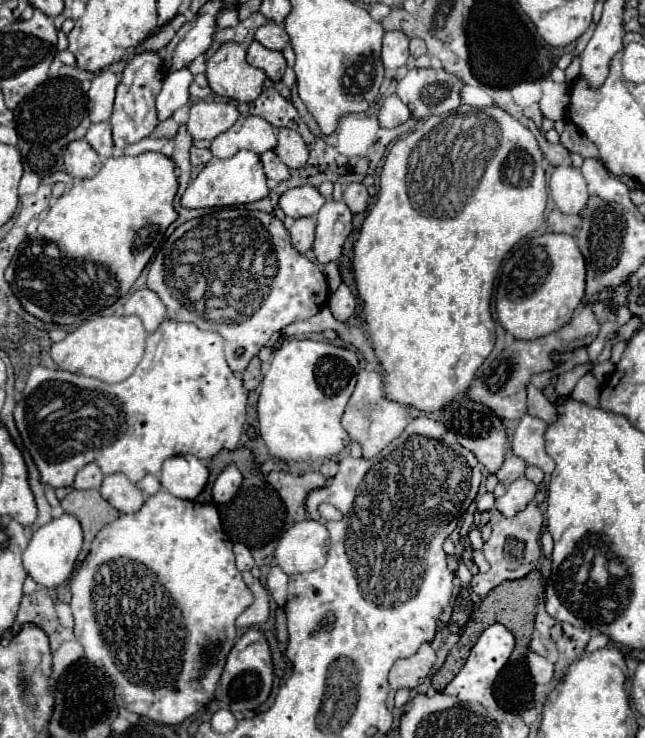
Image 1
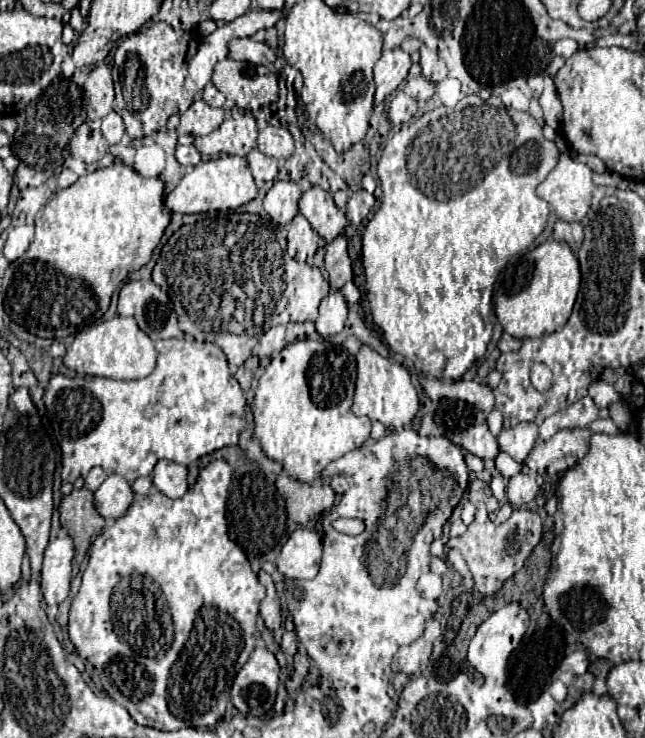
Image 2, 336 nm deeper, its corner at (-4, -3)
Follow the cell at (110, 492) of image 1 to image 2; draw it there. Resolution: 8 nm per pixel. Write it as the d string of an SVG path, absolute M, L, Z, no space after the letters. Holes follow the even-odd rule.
M109 474L95 492L95 508L107 522L121 518L131 502L133 502L131 484L119 474Z

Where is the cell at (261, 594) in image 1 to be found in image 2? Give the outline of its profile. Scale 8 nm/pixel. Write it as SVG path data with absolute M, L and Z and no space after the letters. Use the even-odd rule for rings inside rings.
M259 570L259 580L261 584L265 584L267 588L267 594L261 602L261 616L265 620L265 626L269 630L277 630L283 626L283 618L281 618L281 600L275 592L275 586L273 586L273 580L271 576L265 572L265 570Z

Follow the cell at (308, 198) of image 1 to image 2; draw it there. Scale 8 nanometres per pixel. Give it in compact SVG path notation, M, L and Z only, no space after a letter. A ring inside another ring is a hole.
M279 180L267 190L267 194L263 198L263 208L277 224L285 226L297 214L299 198L301 198L301 190L295 182Z

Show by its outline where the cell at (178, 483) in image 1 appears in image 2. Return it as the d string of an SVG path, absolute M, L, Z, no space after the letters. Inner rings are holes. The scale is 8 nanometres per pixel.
M159 460L153 470L153 484L165 496L181 498L189 488L187 468L181 464L175 464L171 460Z

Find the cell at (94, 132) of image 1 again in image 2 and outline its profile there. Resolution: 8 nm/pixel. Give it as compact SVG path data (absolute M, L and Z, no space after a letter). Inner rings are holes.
M109 112L103 120L101 120L101 132L105 136L105 140L109 144L117 144L121 142L121 136L125 132L125 126L123 126L123 118L117 114L117 112Z

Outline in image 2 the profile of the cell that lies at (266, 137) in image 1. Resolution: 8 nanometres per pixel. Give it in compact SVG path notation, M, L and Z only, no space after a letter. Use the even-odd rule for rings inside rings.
M239 112L227 118L211 134L195 138L193 146L205 156L217 154L237 154L247 156L249 150L257 146L257 124L251 112Z

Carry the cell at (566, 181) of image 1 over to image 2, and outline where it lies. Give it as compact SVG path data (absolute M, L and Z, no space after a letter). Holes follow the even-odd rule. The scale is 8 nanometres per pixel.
M557 136L555 143L560 150L559 162L557 166L549 172L549 176L537 186L537 196L547 200L551 204L551 208L555 210L557 218L559 220L565 220L565 222L581 222L585 218L585 214L589 212L589 206L591 206L591 192L595 188L595 184L591 182L591 170L581 164L581 162L575 162L569 154L568 142L564 136Z

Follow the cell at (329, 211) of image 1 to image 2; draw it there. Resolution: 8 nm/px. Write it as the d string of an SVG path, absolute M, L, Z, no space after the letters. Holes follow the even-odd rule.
M311 186L307 192L301 194L299 212L327 242L343 234L343 228L347 226L345 212L341 212L335 206L333 196L319 186Z

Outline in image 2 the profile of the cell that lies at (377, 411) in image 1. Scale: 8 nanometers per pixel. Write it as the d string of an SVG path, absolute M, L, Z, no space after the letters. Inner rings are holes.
M367 344L359 348L355 358L357 358L357 390L355 390L353 412L357 416L369 416L371 420L385 424L385 428L389 430L401 430L409 426L419 412L419 396L411 382L409 370L381 356L377 350L373 350Z

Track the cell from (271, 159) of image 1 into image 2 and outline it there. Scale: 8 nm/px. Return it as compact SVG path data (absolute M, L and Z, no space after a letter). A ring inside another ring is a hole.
M251 150L251 154L247 154L247 164L251 168L251 174L253 174L257 186L263 186L265 182L275 180L275 176L279 172L277 170L277 160L261 154L259 150Z

